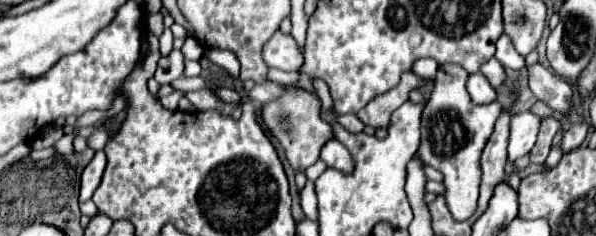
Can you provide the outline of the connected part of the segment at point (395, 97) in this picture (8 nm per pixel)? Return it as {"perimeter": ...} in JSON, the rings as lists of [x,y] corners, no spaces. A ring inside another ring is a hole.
{"perimeter":[[[405,71],[401,75],[401,83],[395,89],[383,93],[379,97],[375,97],[367,107],[363,107],[359,111],[359,119],[365,123],[365,127],[387,129],[393,111],[407,101],[409,91],[411,89],[419,89],[419,87],[425,87],[429,83],[433,83],[433,79],[427,79],[425,81],[425,79],[417,77],[413,71]]]}

